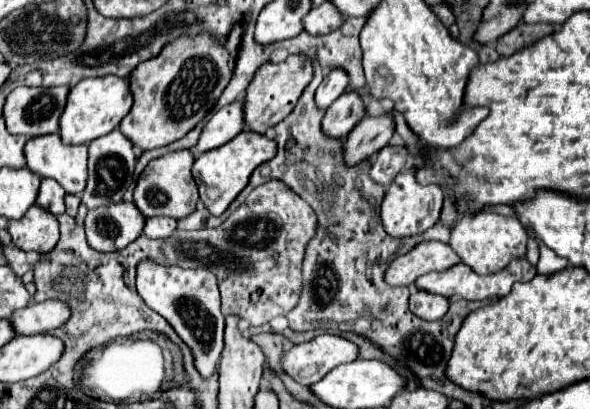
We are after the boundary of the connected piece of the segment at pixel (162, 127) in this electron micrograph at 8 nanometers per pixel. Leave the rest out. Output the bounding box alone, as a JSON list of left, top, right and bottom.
[120,33,232,151]

